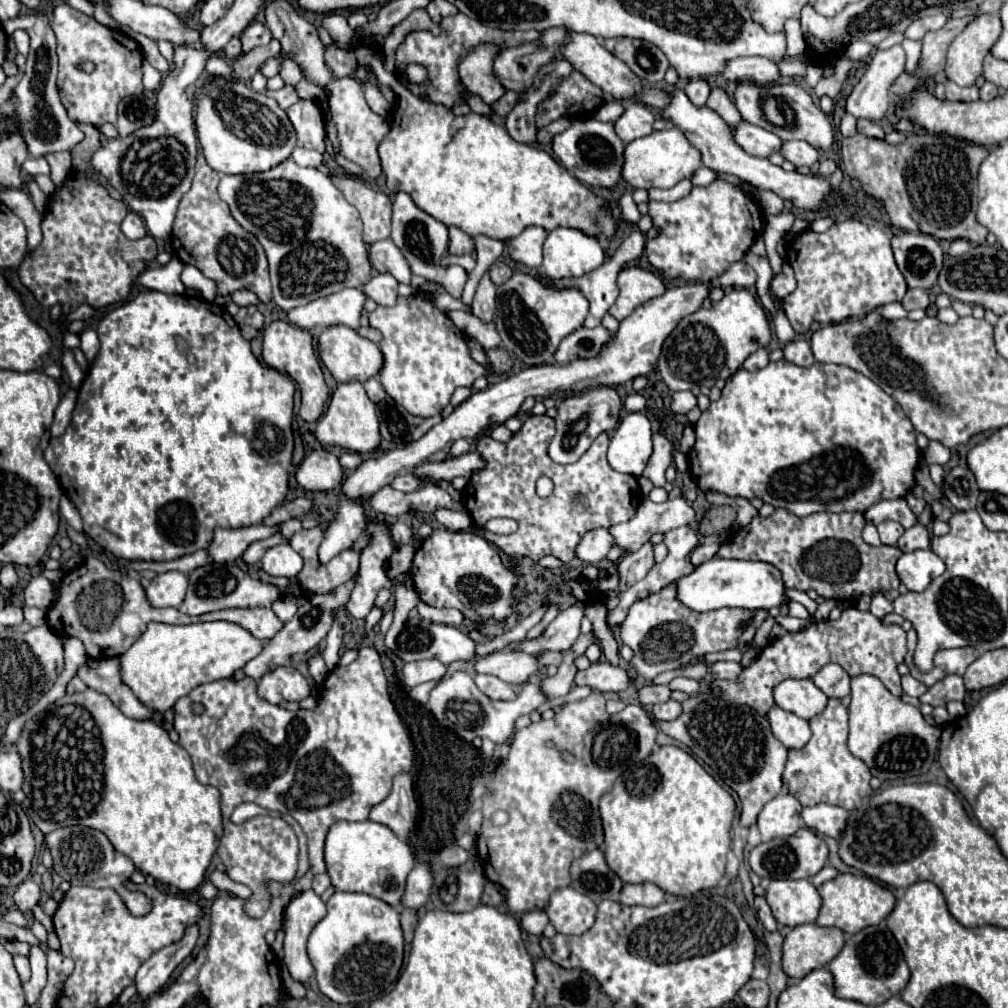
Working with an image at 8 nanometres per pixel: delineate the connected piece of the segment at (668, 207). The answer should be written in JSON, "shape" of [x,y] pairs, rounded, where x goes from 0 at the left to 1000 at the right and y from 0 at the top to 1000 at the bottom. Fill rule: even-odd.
{"shape":[[[709,179],[695,187],[689,185],[684,194],[672,200],[644,200],[648,222],[656,226],[654,236],[642,238],[640,252],[648,266],[662,270],[666,276],[701,280],[735,258],[749,236],[757,230],[755,204],[731,185]]]}

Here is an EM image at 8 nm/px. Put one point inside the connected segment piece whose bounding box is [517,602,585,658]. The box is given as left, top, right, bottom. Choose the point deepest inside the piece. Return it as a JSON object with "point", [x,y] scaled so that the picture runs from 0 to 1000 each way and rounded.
{"point":[560,625]}

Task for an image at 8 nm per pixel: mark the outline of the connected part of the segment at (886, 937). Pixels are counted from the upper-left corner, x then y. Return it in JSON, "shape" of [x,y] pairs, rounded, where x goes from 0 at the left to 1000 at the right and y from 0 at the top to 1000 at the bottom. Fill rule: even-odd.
{"shape":[[[878,915],[840,929],[838,940],[820,960],[828,970],[828,982],[832,990],[850,992],[858,998],[870,998],[884,988],[892,988],[902,974],[902,958],[896,946],[892,954],[892,937],[886,931],[884,923],[878,919]]]}

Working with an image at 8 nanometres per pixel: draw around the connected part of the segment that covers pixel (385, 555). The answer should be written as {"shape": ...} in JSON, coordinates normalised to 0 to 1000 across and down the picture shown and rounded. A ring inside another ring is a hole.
{"shape":[[[366,518],[364,520],[364,542],[358,546],[358,562],[352,571],[352,583],[344,605],[350,613],[362,613],[372,599],[372,591],[378,583],[388,583],[380,560],[386,556],[392,540],[386,530],[384,520]]]}

